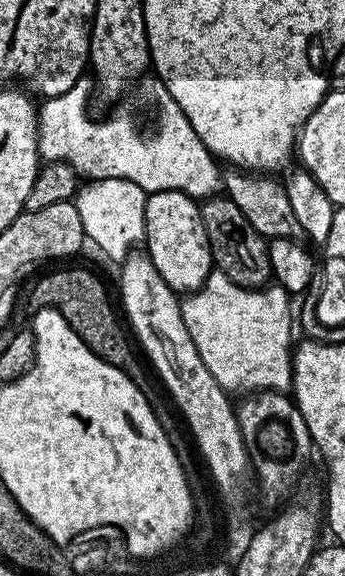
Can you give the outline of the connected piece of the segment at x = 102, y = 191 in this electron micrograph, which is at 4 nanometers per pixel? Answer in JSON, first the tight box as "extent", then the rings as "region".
{"extent":[74,179,148,263],"region":[[[98,179],[79,186],[74,198],[78,215],[82,215],[84,236],[115,263],[123,262],[134,247],[144,241],[144,205],[148,194],[130,179]]]}

